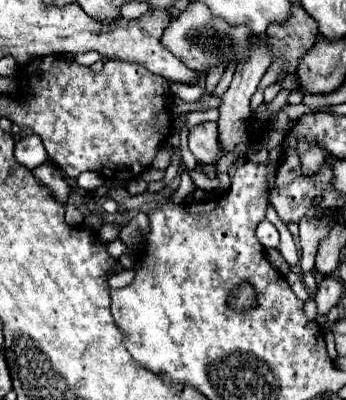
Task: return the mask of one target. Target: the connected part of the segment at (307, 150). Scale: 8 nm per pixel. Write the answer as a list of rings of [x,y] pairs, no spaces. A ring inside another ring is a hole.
[[[298,141],[298,153],[302,159],[302,171],[304,175],[314,175],[320,167],[320,163],[328,161],[328,155],[324,155],[324,151],[320,151],[320,147],[308,145],[304,141]]]

